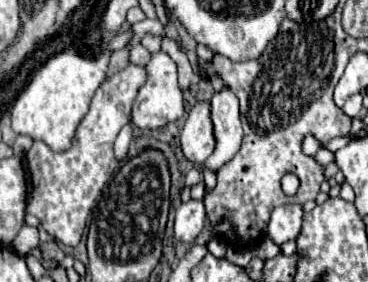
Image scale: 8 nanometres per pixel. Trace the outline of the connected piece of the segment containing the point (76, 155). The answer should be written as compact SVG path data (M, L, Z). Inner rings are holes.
M130 65L128 69L106 79L96 89L90 111L78 125L72 149L56 153L48 145L36 141L26 155L32 181L32 195L26 213L38 217L41 226L62 245L76 247L80 243L84 227L97 206L102 189L120 167L112 145L120 129L130 121L130 109L138 89L144 85L144 79L146 71L138 65Z

